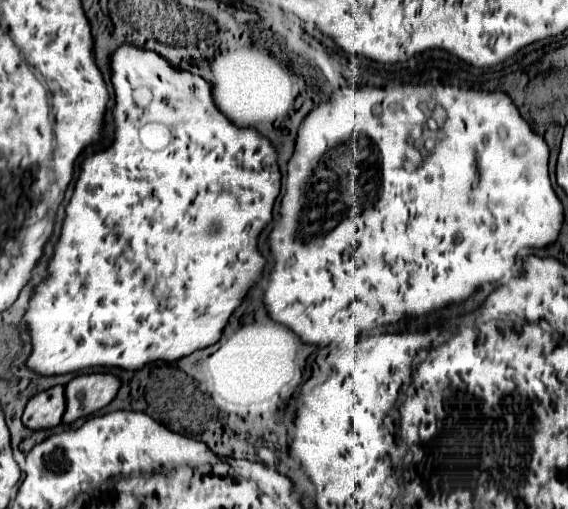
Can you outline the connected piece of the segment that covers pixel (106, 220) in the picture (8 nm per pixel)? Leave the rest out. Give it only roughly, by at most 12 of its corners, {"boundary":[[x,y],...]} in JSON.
{"boundary":[[146,47],[110,55],[22,319],[42,377],[220,341],[278,149]]}

